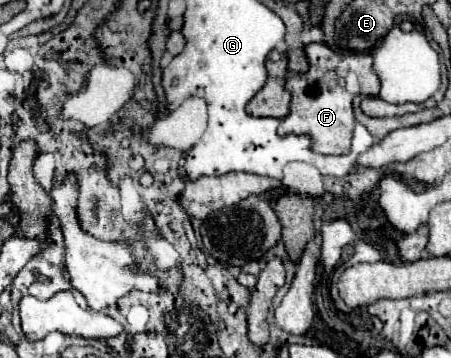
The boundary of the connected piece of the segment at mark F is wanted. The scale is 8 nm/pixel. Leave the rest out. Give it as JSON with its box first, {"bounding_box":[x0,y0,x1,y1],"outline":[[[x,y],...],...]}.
{"bounding_box":[277,43,379,155],"outline":[[[325,43],[307,45],[305,55],[309,59],[309,71],[303,75],[287,77],[287,81],[293,81],[289,85],[291,105],[289,105],[289,113],[281,119],[277,133],[279,135],[301,135],[301,133],[305,133],[311,137],[313,149],[317,149],[317,153],[323,153],[323,155],[349,153],[351,135],[353,135],[353,127],[355,127],[351,101],[357,93],[363,93],[363,95],[377,95],[379,93],[379,79],[373,73],[373,57],[369,53],[335,53]]]}

